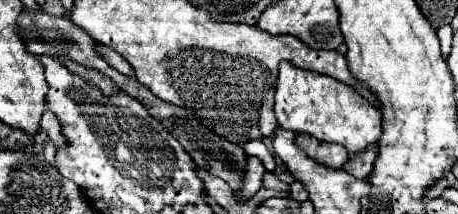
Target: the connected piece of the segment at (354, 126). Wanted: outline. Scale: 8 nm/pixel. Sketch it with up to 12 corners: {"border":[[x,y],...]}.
{"border":[[279,64],[284,130],[350,154],[382,136],[382,114],[352,86]]}

